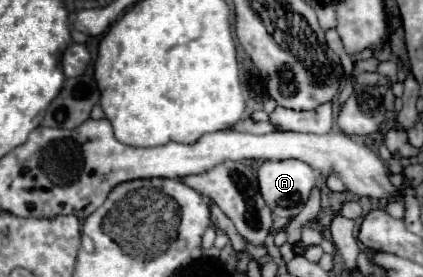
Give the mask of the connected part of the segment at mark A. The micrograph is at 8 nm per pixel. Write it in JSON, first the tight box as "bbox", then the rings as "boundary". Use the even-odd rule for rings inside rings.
{"bbox":[258,160,318,220],"boundary":[[[268,160],[258,168],[258,184],[260,184],[260,194],[264,196],[266,204],[270,206],[274,216],[288,218],[292,220],[294,216],[300,214],[304,204],[308,202],[308,196],[312,188],[318,182],[318,172],[310,168],[302,160]]]}

